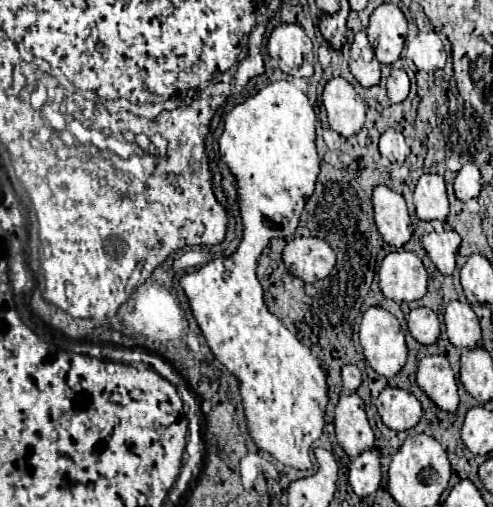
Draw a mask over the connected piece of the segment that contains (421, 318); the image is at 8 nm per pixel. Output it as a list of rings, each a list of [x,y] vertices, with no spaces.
[[[415,308],[409,312],[409,332],[411,336],[423,344],[423,346],[431,346],[437,342],[439,338],[439,318],[433,310],[429,308]]]

